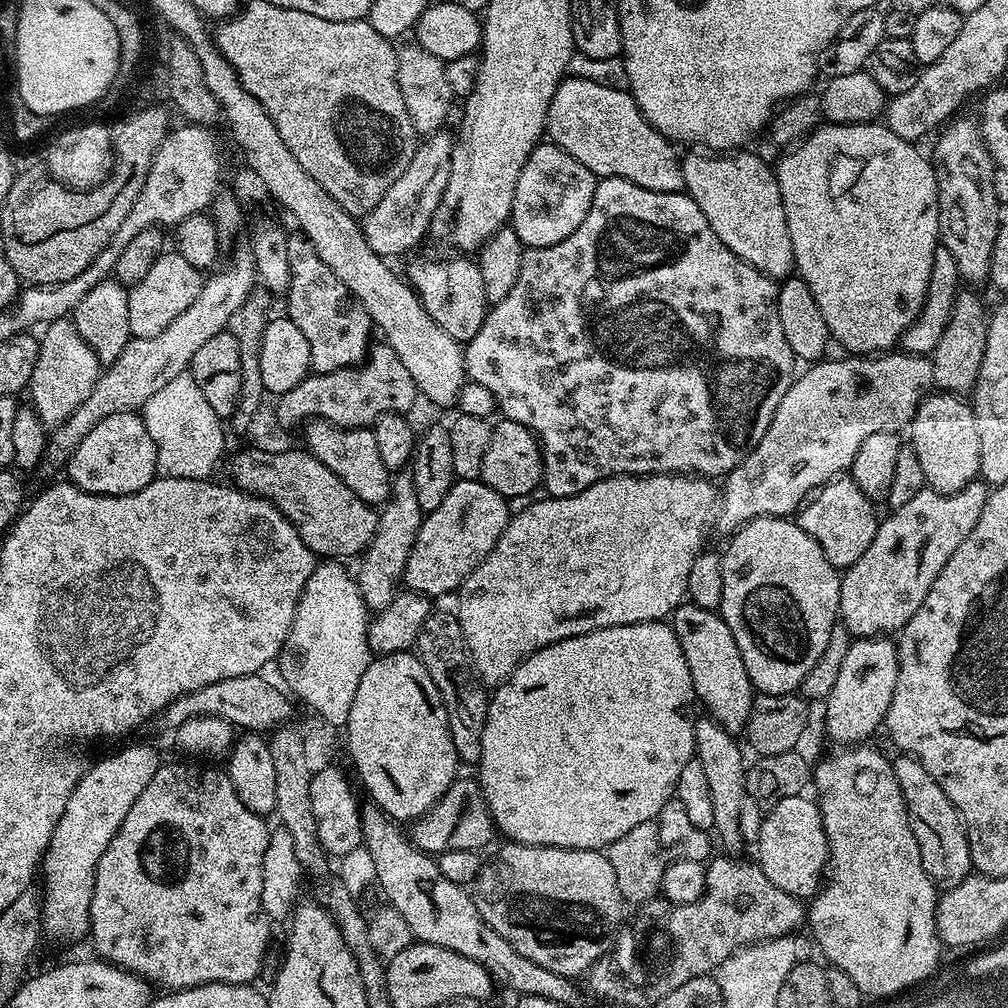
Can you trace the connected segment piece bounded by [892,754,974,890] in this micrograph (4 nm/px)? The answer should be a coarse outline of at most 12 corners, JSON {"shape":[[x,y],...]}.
{"shape":[[913,756],[892,769],[937,889],[974,872],[960,812]]}

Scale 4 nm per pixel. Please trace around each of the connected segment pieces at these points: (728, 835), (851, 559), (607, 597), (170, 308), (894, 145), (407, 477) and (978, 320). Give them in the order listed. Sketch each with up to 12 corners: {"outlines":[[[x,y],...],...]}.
{"outlines":[[[711,716],[694,723],[694,759],[714,801],[714,836],[739,853],[745,749]],[[841,474],[798,523],[838,570],[874,542],[877,505]],[[711,479],[533,499],[458,589],[476,675],[685,603]],[[175,250],[128,293],[135,338],[162,334],[205,282]],[[824,122],[774,165],[848,354],[895,349],[940,244],[931,159]],[[411,471],[392,476],[358,583],[369,610],[390,606],[426,513]],[[961,290],[930,354],[939,391],[968,394],[986,354],[988,316]]]}

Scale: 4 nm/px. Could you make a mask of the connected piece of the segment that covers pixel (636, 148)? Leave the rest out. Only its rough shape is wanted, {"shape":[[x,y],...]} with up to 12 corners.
{"shape":[[569,75],[546,136],[598,178],[684,192],[631,91]]}

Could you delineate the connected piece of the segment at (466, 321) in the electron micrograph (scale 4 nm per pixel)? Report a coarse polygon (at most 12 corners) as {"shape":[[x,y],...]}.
{"shape":[[464,254],[420,256],[406,279],[426,314],[467,342],[489,302],[482,270]]}

